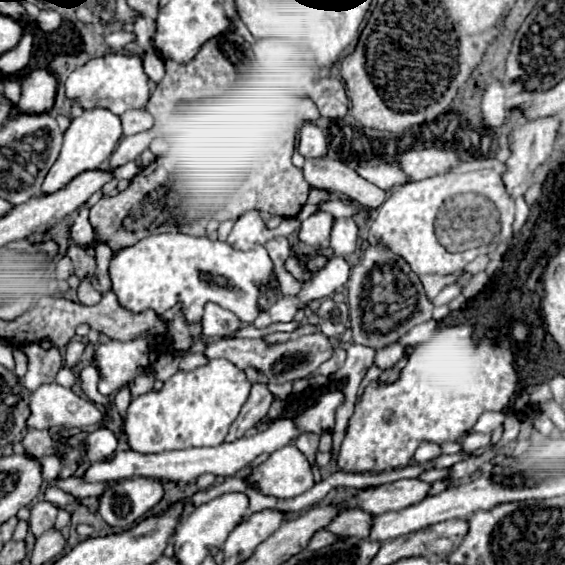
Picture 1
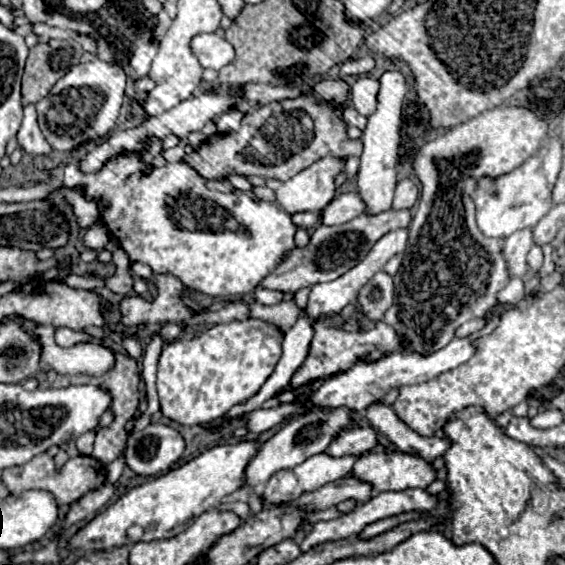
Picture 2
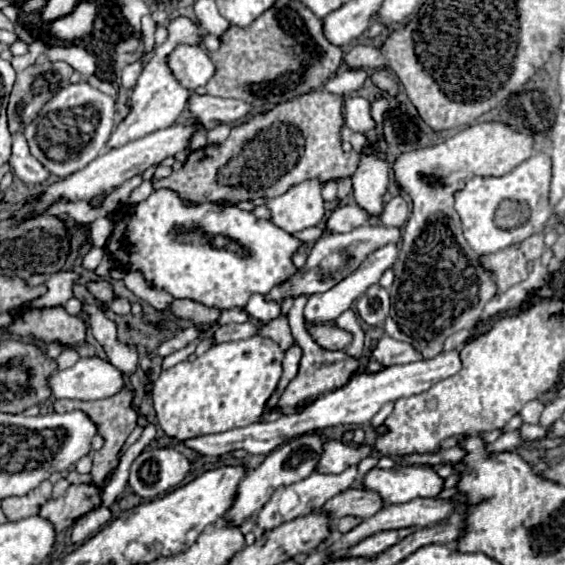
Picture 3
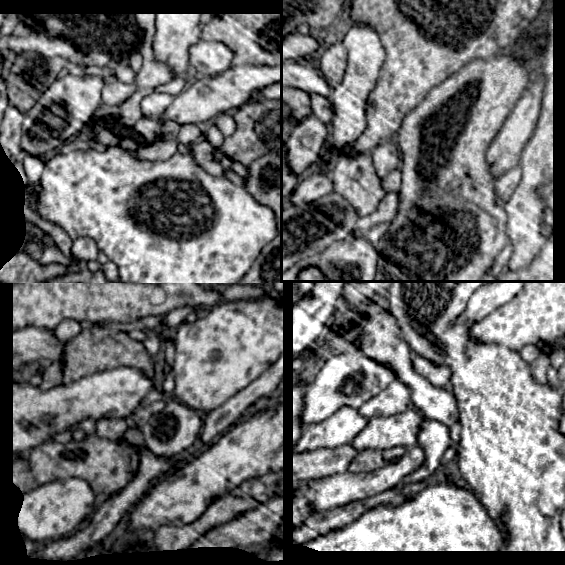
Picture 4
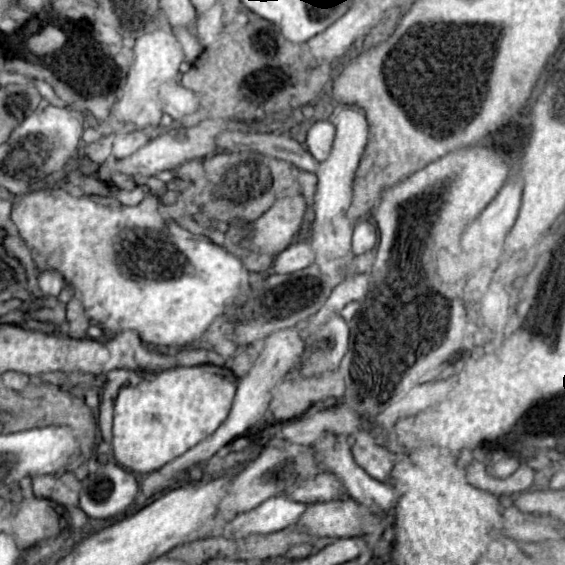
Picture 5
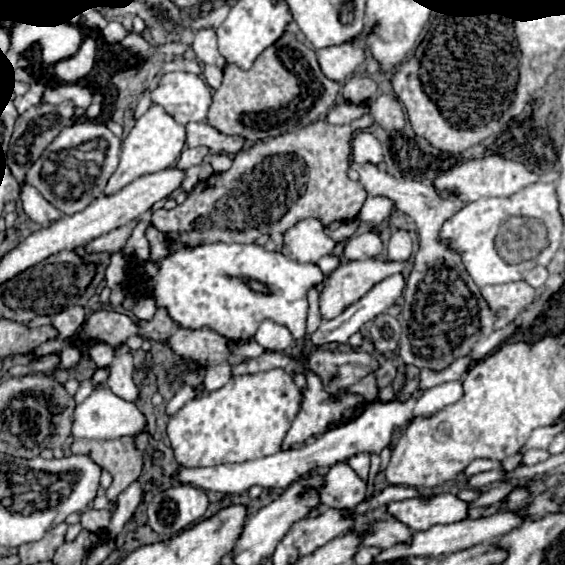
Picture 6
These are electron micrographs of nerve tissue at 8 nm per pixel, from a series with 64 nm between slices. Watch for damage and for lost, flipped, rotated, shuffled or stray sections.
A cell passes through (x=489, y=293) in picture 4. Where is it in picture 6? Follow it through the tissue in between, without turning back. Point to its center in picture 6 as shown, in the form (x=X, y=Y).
(x=372, y=432)

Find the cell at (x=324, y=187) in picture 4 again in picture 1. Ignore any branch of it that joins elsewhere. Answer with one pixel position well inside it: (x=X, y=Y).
(x=315, y=230)

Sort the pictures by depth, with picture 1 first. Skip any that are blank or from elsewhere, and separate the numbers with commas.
1, 6, 3, 2, 5, 4

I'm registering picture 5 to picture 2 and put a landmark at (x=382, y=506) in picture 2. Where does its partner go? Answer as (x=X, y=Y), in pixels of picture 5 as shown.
(x=338, y=552)

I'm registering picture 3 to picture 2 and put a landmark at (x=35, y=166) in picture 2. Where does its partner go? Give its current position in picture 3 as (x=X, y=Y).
(x=26, y=190)

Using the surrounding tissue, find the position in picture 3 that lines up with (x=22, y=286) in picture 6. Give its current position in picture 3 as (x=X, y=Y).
(x=14, y=245)

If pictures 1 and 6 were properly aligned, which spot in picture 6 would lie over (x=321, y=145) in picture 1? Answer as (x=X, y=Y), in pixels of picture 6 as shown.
(x=379, y=159)

